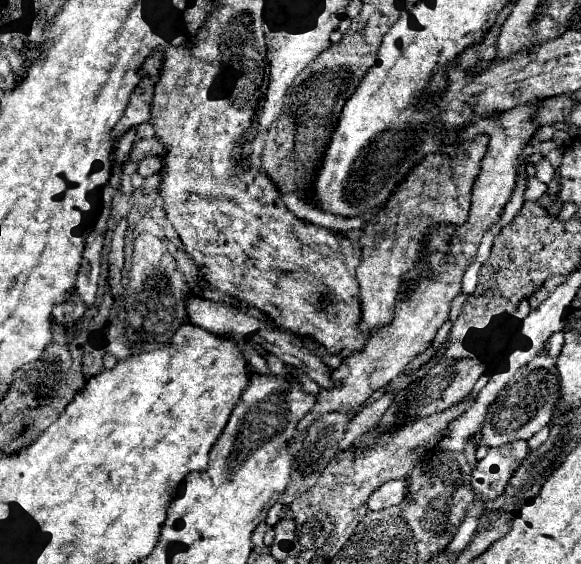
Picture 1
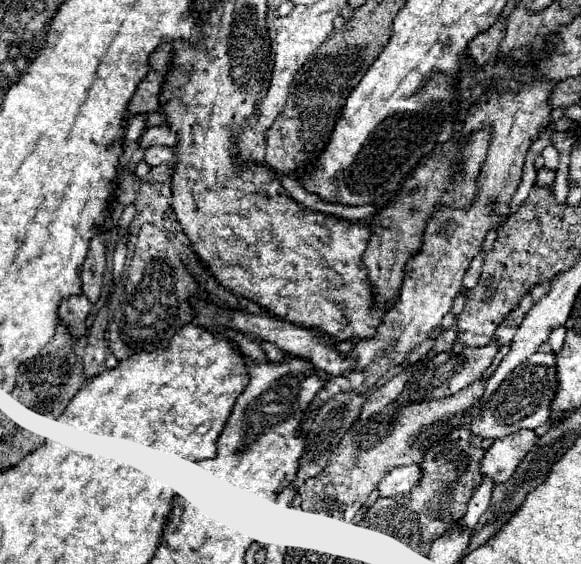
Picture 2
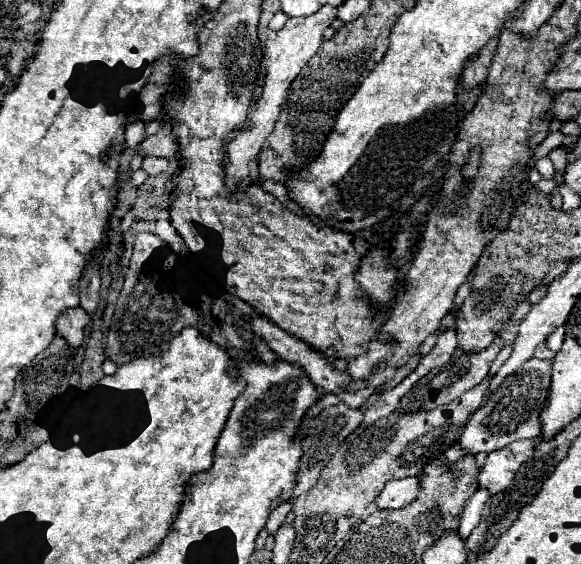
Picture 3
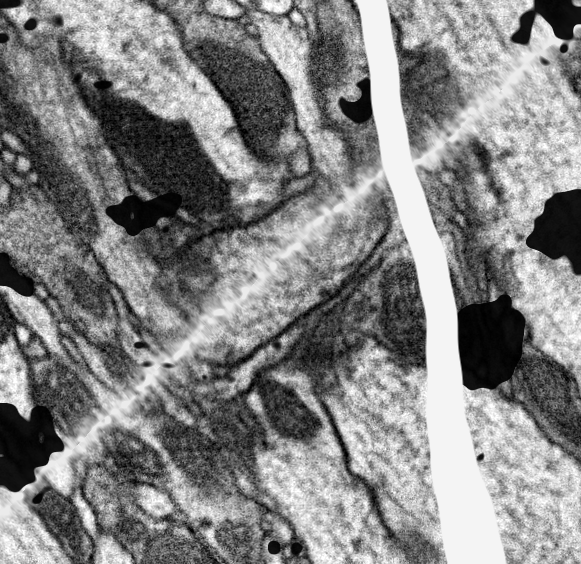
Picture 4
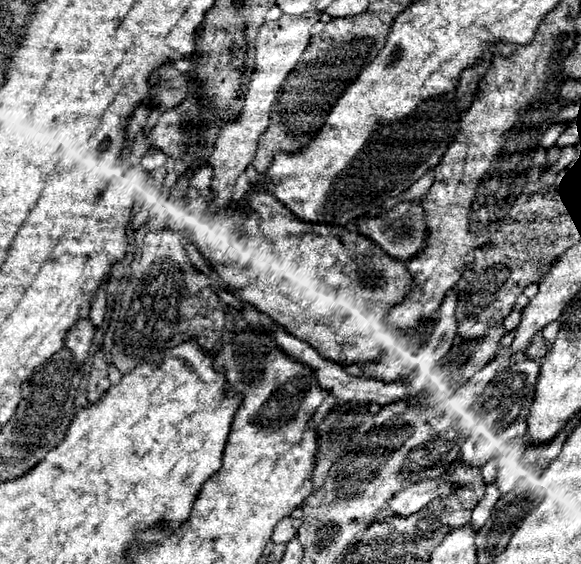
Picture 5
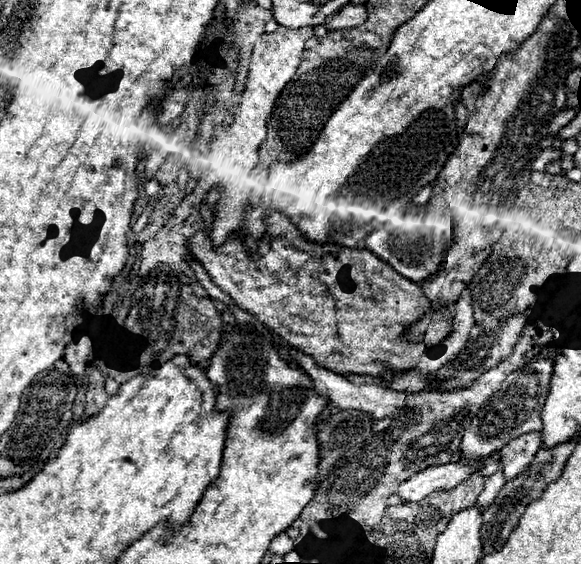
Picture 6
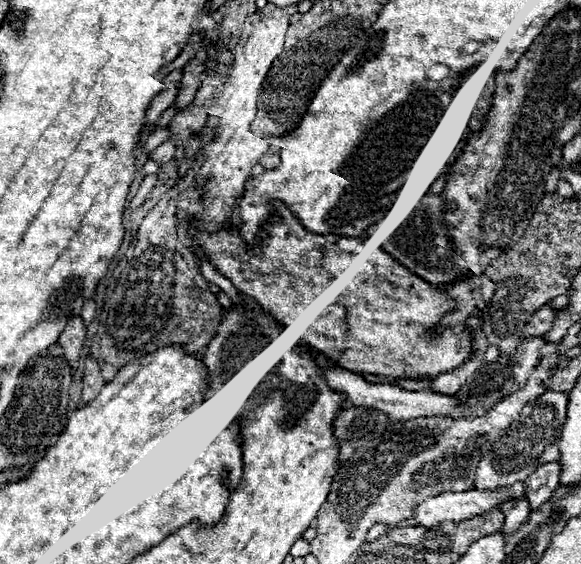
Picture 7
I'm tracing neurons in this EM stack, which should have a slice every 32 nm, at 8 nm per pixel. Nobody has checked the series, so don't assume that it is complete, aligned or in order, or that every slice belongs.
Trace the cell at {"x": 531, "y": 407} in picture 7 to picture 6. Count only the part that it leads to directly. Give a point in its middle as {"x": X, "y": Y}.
{"x": 517, "y": 408}

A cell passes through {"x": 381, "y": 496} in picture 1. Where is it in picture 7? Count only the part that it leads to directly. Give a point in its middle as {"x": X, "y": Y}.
{"x": 458, "y": 506}

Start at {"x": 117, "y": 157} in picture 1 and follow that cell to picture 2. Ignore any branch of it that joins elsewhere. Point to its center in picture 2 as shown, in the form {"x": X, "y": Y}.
{"x": 134, "y": 130}

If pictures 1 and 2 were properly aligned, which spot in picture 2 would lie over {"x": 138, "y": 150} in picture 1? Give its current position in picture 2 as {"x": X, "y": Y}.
{"x": 143, "y": 140}

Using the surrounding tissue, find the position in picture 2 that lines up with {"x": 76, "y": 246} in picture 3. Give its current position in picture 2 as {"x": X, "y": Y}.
{"x": 82, "y": 234}

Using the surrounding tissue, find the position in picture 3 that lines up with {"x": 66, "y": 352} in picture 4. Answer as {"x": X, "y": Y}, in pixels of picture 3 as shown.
{"x": 512, "y": 355}

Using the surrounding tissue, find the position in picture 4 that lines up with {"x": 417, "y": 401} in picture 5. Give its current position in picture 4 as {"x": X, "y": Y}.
{"x": 153, "y": 400}

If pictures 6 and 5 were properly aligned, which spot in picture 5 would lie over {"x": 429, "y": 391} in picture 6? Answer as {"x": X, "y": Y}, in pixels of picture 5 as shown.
{"x": 426, "y": 403}

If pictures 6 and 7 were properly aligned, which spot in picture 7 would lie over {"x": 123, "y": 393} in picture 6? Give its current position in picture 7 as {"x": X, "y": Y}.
{"x": 119, "y": 375}

